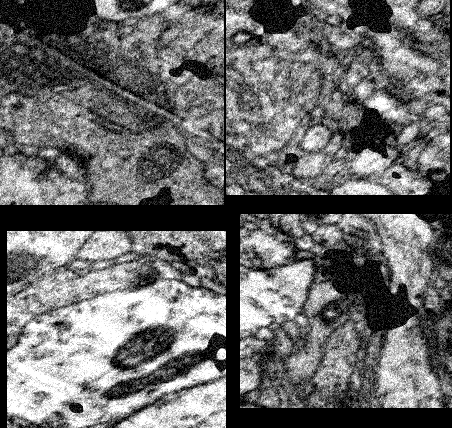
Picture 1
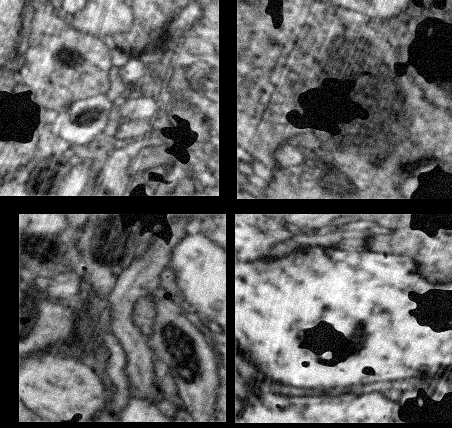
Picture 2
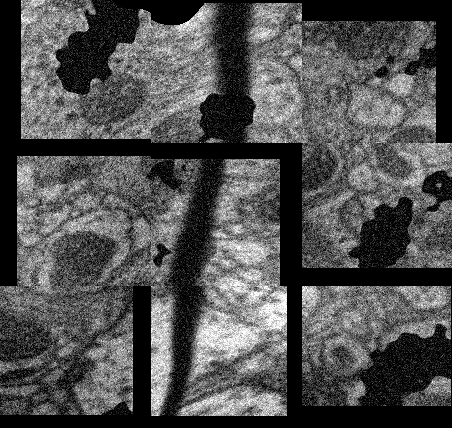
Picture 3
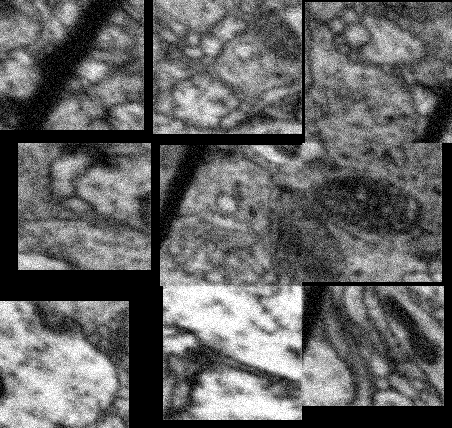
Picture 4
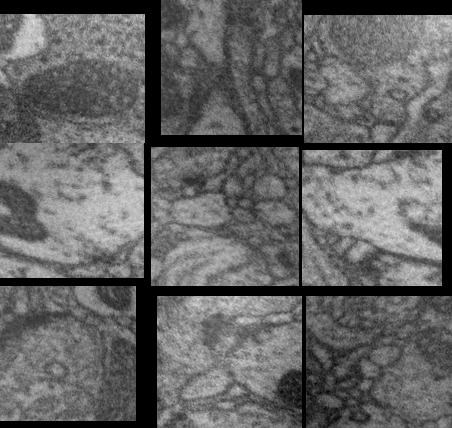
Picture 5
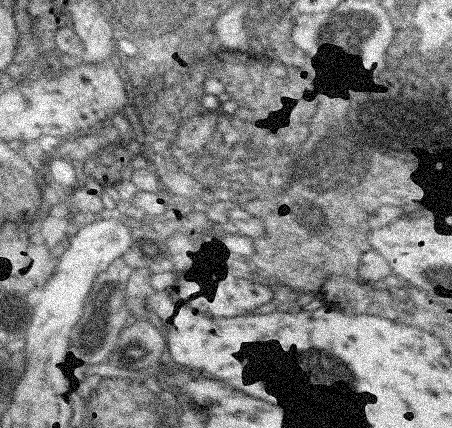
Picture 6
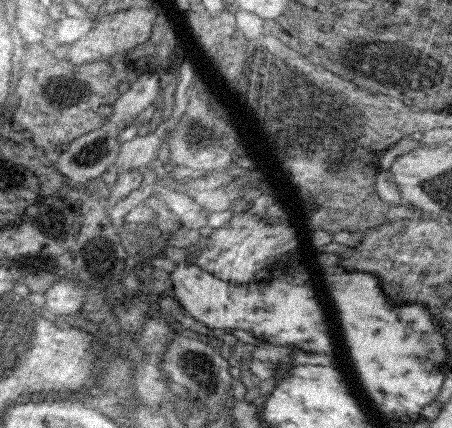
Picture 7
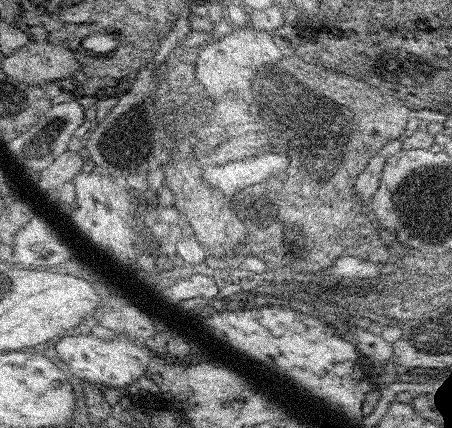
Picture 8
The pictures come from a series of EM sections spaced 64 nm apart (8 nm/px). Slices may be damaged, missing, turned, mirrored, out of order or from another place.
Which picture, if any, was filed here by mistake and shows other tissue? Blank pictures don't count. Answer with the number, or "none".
none

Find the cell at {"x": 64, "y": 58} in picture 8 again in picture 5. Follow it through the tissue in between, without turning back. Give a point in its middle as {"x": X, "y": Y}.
{"x": 344, "y": 86}

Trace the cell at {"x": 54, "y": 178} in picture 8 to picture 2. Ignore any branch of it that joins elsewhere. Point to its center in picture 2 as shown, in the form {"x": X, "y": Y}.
{"x": 140, "y": 108}

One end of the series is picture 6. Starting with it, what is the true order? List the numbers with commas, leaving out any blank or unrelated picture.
6, 1, 5, 4, 2, 7, 3, 8

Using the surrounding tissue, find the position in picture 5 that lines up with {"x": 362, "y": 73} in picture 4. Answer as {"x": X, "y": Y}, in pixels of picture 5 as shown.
{"x": 328, "y": 118}

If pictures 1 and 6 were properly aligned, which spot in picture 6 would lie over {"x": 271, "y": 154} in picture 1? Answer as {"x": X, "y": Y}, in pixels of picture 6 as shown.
{"x": 186, "y": 199}

